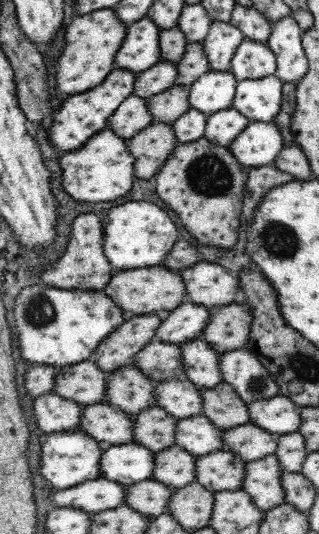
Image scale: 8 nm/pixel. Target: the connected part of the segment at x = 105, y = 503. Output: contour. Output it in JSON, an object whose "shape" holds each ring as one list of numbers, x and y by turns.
{"shape":[[105,477,85,480,73,488,59,489,50,494,51,508,73,507,90,513,111,510,125,503,126,485]]}

